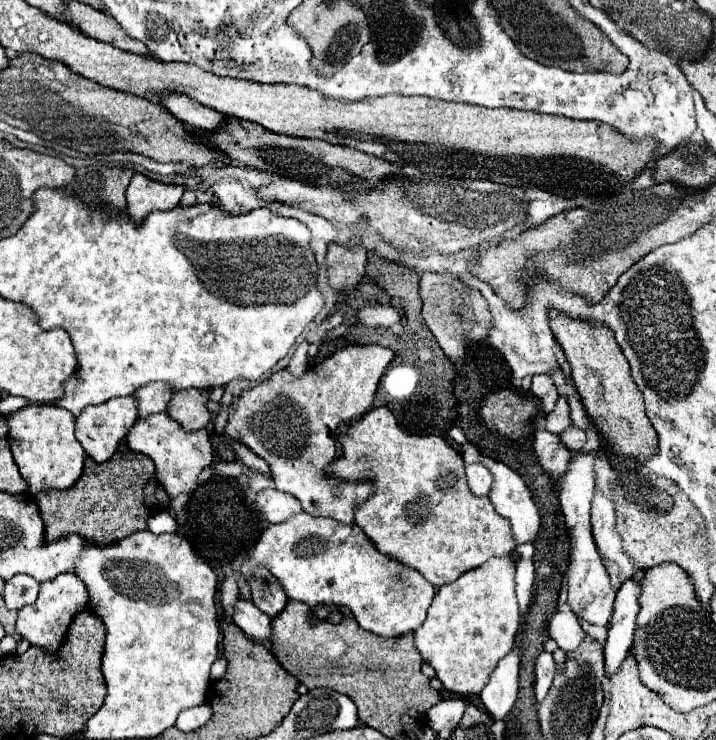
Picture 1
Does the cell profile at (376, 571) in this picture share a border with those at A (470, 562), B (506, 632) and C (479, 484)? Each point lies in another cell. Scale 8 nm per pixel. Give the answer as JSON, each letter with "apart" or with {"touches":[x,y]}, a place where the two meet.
{"A":{"touches":[393,558]},"B":{"touches":[426,614]},"C":"apart"}

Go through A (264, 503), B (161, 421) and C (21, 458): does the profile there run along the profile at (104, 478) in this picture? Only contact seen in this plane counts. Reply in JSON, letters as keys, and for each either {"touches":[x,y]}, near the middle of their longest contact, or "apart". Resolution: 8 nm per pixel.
{"A":"apart","B":{"touches":[151,460]},"C":{"touches":[70,486]}}

